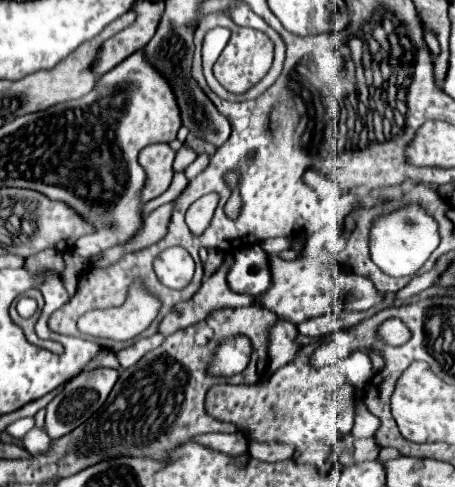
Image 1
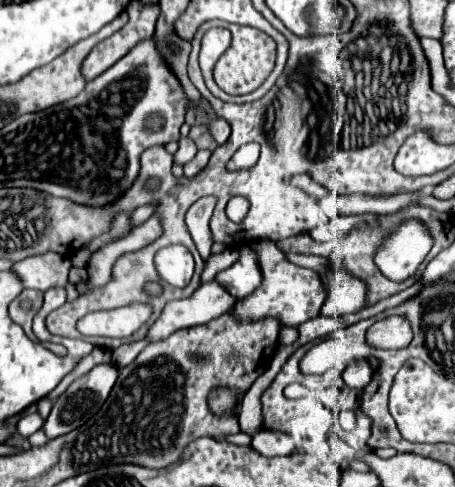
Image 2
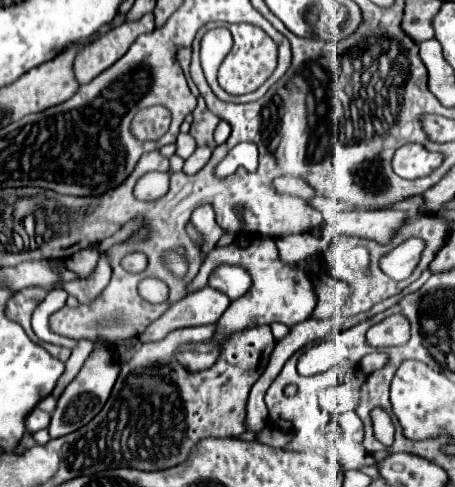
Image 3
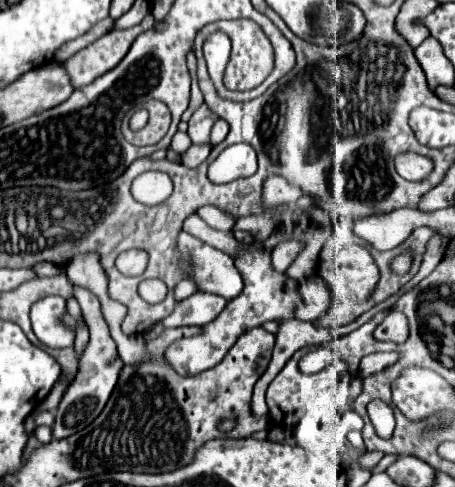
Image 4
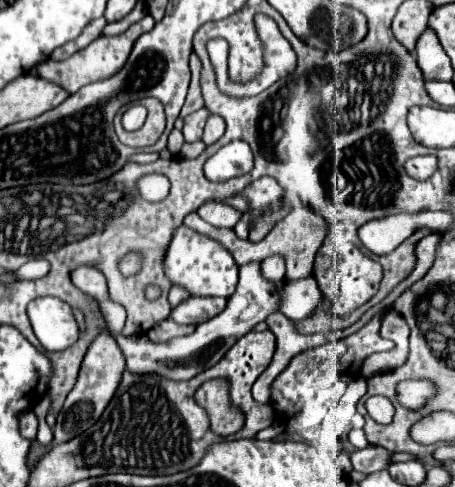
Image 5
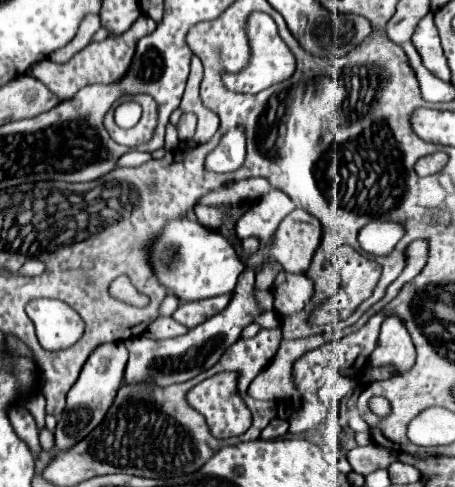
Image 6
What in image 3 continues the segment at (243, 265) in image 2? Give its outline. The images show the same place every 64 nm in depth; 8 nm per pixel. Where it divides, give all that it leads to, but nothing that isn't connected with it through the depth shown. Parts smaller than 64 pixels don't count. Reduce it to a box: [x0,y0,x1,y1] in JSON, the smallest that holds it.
[208,266,252,300]

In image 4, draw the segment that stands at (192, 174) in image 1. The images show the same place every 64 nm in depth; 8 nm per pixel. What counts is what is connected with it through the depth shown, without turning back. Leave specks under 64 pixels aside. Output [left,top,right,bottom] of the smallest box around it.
[182,144,212,168]

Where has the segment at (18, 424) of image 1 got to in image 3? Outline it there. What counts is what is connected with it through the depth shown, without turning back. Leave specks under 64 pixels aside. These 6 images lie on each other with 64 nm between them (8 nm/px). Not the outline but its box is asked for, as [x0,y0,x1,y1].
[24,408,50,434]

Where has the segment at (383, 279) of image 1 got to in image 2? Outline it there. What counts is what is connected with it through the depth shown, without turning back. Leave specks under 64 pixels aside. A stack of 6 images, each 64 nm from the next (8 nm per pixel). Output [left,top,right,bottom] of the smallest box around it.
[364,270,412,304]

